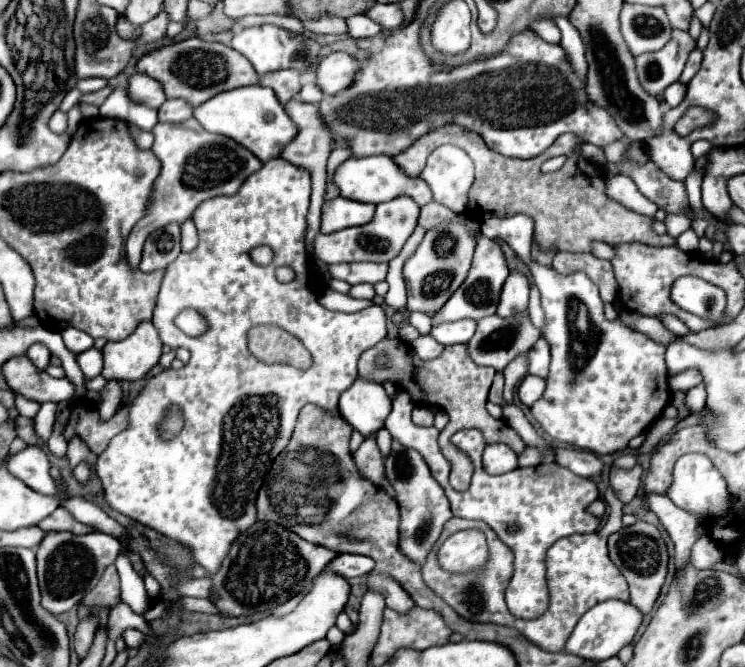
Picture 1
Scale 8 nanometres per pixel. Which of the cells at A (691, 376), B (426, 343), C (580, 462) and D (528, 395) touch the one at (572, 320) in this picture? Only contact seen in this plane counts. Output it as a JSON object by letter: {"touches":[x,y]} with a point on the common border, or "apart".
{"A":{"touches":[668,384]},"B":"apart","C":{"touches":[578,448]},"D":{"touches":[541,396]}}

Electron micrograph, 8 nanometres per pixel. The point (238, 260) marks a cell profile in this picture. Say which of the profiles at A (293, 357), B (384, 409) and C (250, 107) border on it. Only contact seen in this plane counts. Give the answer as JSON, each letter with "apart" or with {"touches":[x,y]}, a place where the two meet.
{"A":{"touches":[279,362]},"B":{"touches":[343,391]},"C":{"touches":[271,159]}}

